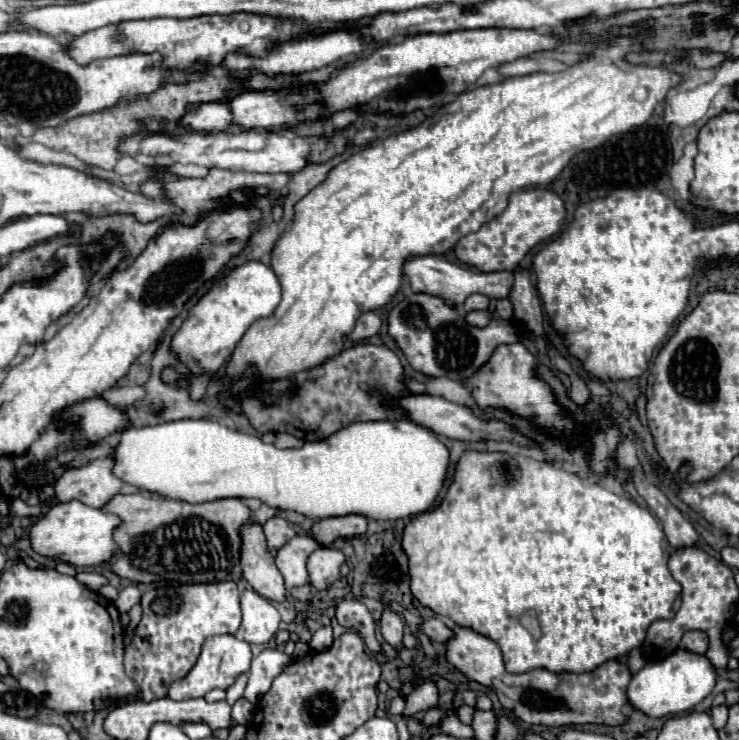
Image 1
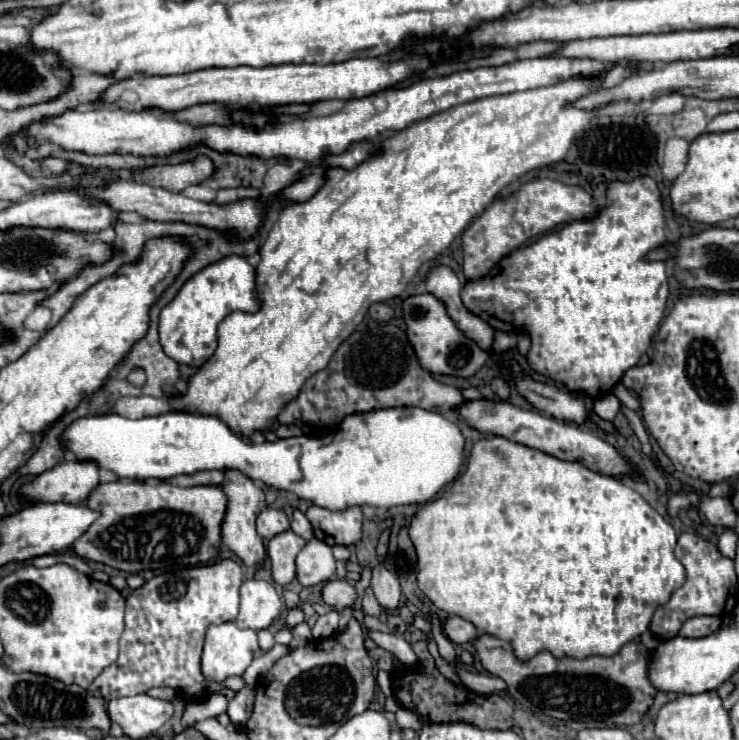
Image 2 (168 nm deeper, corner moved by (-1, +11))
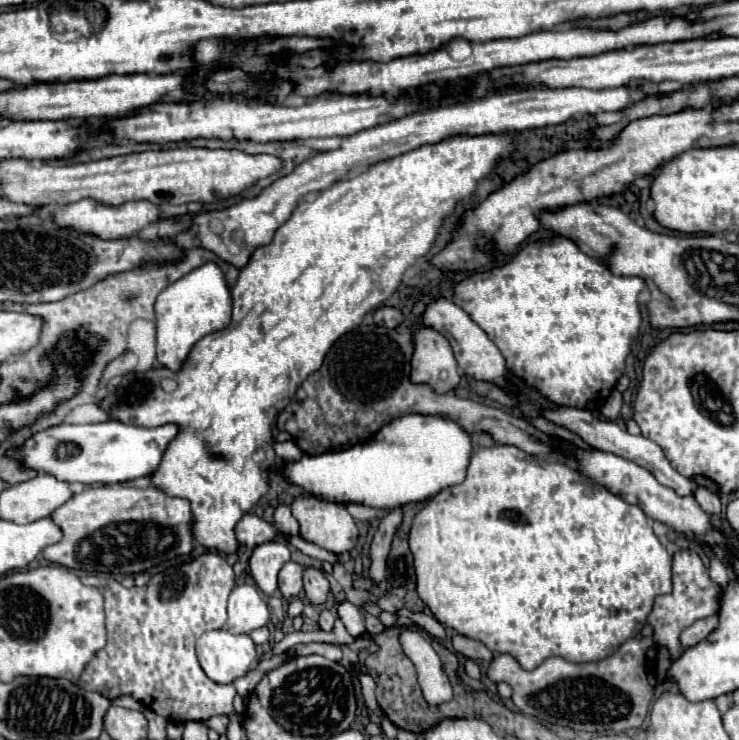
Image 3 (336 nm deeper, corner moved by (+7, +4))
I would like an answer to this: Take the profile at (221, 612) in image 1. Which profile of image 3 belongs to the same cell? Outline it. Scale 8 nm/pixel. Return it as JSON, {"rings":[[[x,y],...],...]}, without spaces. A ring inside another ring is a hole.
{"rings":[[[215,552],[203,554],[181,568],[155,574],[145,586],[125,588],[115,580],[107,580],[103,588],[105,596],[105,616],[107,616],[107,646],[95,654],[87,664],[83,676],[79,676],[79,688],[87,692],[97,692],[107,700],[119,696],[133,696],[143,706],[151,708],[169,722],[203,722],[211,716],[233,712],[233,700],[237,696],[233,684],[217,684],[209,680],[195,656],[195,640],[209,630],[225,628],[227,624],[227,598],[235,586],[233,568],[227,560]]]}

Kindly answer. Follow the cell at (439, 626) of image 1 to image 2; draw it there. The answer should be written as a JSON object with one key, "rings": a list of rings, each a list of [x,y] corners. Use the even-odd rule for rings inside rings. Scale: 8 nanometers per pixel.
{"rings":[[[457,615],[449,617],[443,627],[445,627],[447,637],[453,643],[473,643],[479,637],[479,631],[475,629],[475,625],[469,623],[469,621],[465,621],[465,619],[461,619],[461,617],[457,617]]]}

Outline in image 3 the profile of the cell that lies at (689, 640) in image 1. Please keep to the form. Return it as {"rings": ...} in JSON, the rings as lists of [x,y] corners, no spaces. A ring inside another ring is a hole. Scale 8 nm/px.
{"rings":[[[709,616],[709,618],[703,618],[703,620],[697,620],[695,624],[691,624],[689,628],[685,628],[681,632],[681,644],[683,648],[689,648],[689,646],[695,646],[697,642],[701,642],[703,638],[709,636],[711,630],[717,628],[717,616]]]}

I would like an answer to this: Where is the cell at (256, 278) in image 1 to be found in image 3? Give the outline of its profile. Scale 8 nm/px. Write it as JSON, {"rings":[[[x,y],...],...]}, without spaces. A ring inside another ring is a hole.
{"rings":[[[215,262],[203,264],[179,278],[175,284],[167,286],[155,302],[157,316],[157,360],[177,372],[183,368],[191,354],[191,348],[207,334],[225,328],[231,320],[231,290],[227,286],[225,274]]]}

